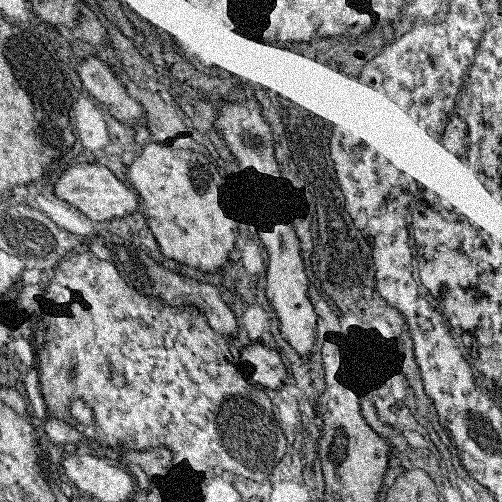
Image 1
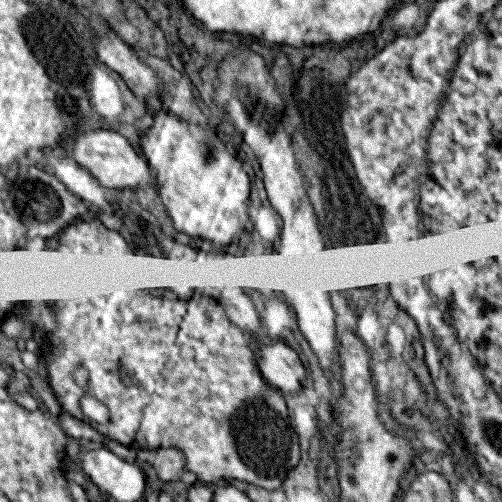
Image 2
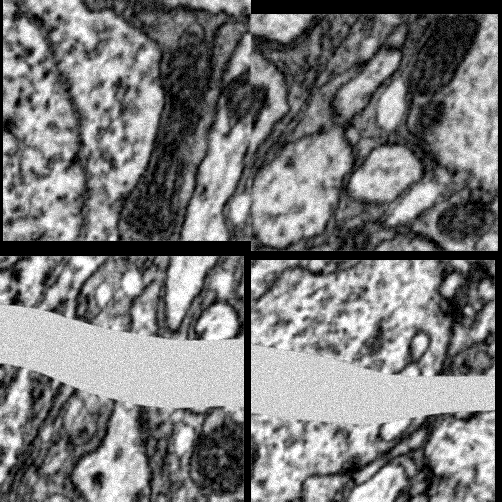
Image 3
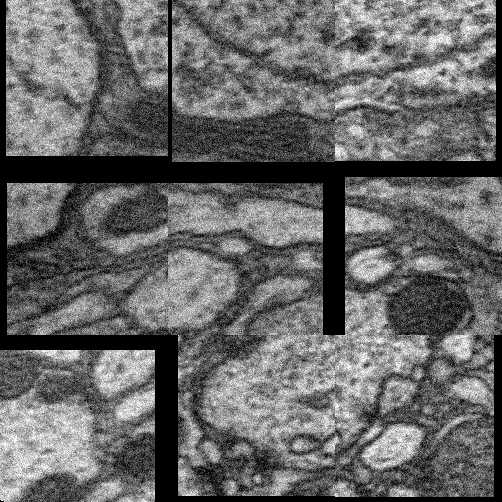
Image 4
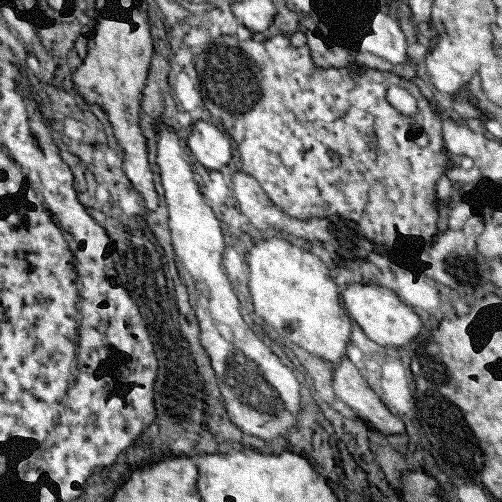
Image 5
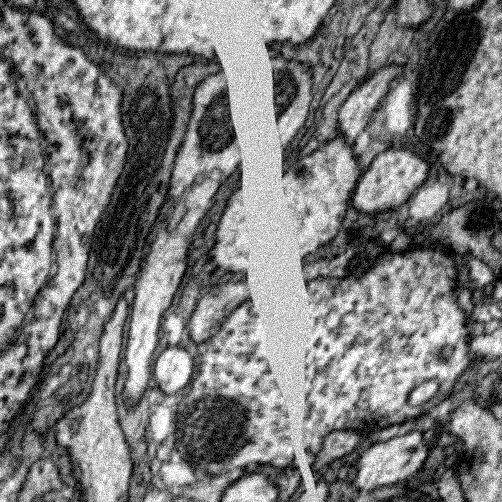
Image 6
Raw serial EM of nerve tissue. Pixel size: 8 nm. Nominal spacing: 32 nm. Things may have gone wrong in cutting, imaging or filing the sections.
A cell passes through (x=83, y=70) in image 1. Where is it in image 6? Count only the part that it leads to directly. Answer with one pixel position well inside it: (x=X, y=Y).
(x=352, y=116)

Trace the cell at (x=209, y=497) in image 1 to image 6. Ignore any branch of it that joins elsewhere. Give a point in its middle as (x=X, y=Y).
(x=253, y=492)

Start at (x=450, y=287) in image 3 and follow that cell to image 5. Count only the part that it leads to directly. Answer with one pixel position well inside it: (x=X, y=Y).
(x=443, y=191)

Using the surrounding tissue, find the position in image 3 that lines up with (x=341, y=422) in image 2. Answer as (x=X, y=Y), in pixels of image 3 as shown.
(x=149, y=438)

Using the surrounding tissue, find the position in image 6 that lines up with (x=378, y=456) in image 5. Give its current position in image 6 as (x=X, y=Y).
(x=379, y=39)

